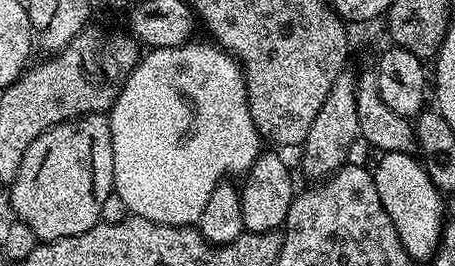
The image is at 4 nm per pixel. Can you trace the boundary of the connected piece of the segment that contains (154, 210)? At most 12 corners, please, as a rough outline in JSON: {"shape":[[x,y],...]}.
{"shape":[[142,54],[107,112],[126,212],[193,225],[263,147],[245,76]]}

